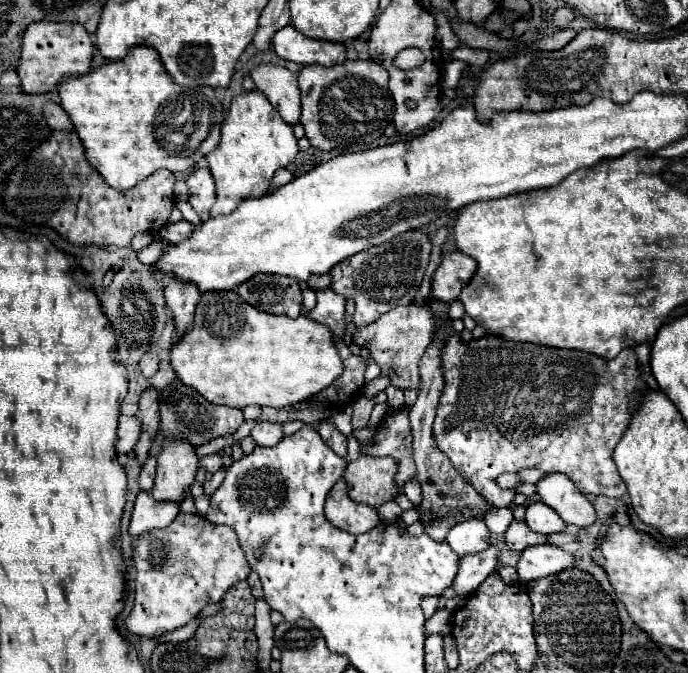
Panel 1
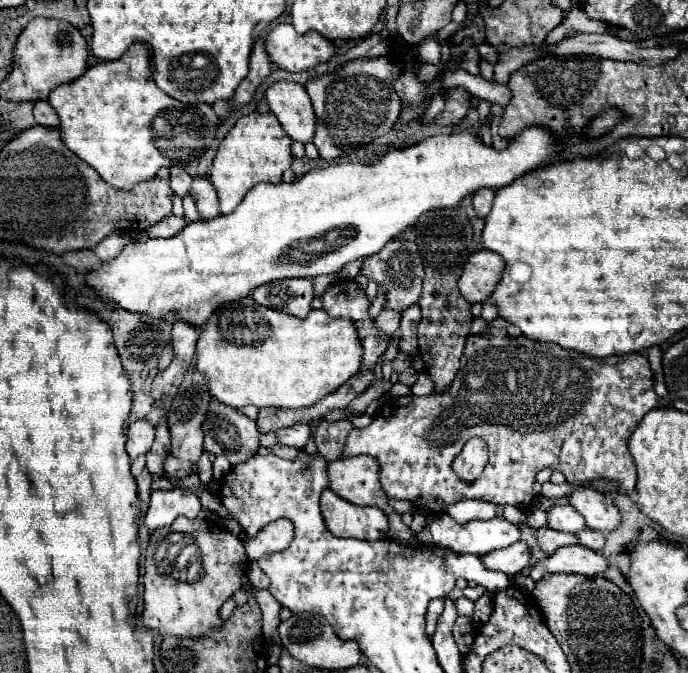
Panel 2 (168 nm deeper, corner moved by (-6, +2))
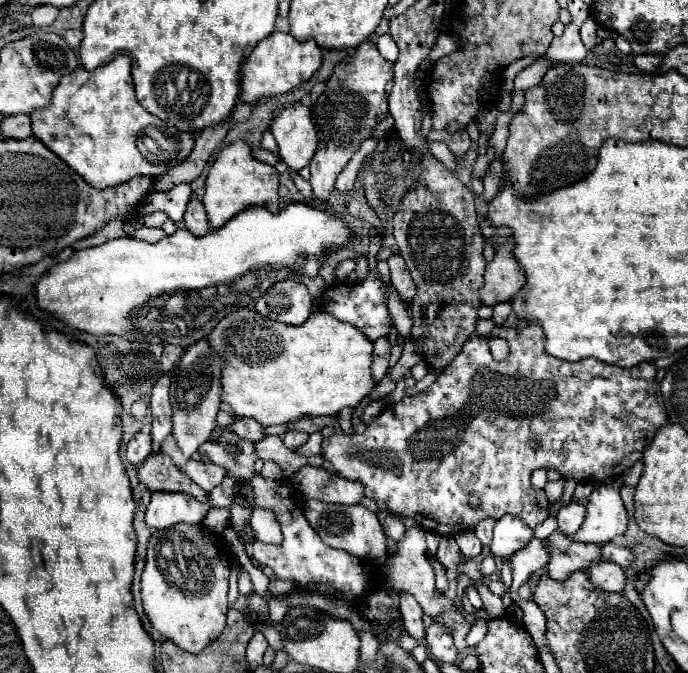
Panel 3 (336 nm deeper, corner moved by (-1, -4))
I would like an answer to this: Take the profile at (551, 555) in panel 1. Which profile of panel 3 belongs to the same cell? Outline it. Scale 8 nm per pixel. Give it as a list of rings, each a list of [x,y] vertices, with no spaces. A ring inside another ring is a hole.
[[[612,562],[596,564],[594,568],[588,568],[586,574],[604,592],[622,592],[626,586],[626,572],[618,564],[612,564]]]

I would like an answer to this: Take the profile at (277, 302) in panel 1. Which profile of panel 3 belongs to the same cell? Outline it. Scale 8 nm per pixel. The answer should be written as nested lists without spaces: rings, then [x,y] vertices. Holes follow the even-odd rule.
[[[288,278],[272,284],[258,298],[256,312],[270,320],[298,326],[312,314],[312,298],[304,284]]]

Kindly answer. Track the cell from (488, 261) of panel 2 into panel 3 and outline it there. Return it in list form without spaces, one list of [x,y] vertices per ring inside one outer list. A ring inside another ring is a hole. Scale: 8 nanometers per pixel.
[[[488,218],[480,222],[480,228],[487,241],[494,246],[494,260],[486,268],[482,286],[482,304],[496,306],[500,302],[512,300],[520,288],[526,284],[526,276],[518,260],[514,258],[514,240],[501,238],[501,232],[510,232],[506,226],[492,226]]]

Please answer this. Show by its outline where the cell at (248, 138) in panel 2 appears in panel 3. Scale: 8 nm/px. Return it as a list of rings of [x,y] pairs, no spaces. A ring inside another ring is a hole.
[[[236,140],[234,144],[226,146],[218,154],[218,160],[208,170],[202,204],[206,208],[208,222],[214,230],[222,228],[228,220],[232,220],[236,214],[240,214],[244,208],[250,208],[250,206],[264,206],[264,208],[270,208],[270,212],[280,210],[278,172],[274,170],[274,166],[254,160],[250,152],[252,150],[244,140]]]

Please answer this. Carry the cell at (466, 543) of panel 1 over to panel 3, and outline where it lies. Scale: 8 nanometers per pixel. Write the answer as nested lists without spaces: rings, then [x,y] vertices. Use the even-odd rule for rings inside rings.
[[[504,514],[500,520],[496,520],[494,526],[494,540],[492,540],[492,556],[496,558],[510,558],[518,550],[526,548],[530,540],[534,538],[534,530],[528,528],[518,516]]]

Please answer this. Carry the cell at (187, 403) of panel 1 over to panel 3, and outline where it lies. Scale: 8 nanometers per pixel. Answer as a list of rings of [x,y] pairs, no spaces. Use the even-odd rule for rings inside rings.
[[[226,430],[218,442],[204,442],[200,446],[200,454],[210,456],[214,464],[220,464],[222,468],[226,468],[228,476],[250,480],[256,474],[254,442],[238,440],[230,430]]]

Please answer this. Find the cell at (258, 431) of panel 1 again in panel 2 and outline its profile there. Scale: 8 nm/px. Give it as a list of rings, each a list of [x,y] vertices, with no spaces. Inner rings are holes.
[[[295,424],[289,428],[279,428],[275,432],[275,436],[277,436],[277,444],[281,444],[281,446],[303,448],[309,438],[309,432],[311,432],[311,428],[307,424]]]

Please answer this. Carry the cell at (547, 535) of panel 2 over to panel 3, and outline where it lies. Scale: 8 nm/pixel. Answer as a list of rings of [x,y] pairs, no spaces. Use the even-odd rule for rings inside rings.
[[[554,532],[550,536],[552,556],[548,562],[550,576],[554,580],[564,582],[570,574],[578,570],[586,570],[596,562],[602,562],[602,550],[596,544],[578,544],[572,542],[562,532]]]

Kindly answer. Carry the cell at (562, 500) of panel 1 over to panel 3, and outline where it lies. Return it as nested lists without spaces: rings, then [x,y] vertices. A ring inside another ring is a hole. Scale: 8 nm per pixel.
[[[604,480],[594,486],[588,500],[588,514],[582,528],[570,538],[584,544],[604,546],[626,532],[628,514],[620,498],[622,480]]]

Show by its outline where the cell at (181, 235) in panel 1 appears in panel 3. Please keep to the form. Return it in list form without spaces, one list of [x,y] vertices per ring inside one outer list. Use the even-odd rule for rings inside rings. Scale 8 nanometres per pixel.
[[[142,226],[134,232],[134,238],[144,240],[144,242],[158,242],[162,236],[164,236],[164,232],[160,228],[148,228],[148,226]]]

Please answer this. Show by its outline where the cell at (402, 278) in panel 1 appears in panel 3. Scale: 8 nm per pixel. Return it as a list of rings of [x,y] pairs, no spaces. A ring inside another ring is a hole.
[[[400,254],[392,256],[388,260],[388,266],[390,266],[390,276],[392,276],[392,284],[394,284],[396,292],[402,296],[404,302],[412,302],[416,288],[414,288],[414,282],[410,278],[410,272],[408,272],[402,256]]]

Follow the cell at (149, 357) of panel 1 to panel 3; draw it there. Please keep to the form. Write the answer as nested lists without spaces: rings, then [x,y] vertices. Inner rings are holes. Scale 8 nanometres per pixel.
[[[164,346],[164,352],[162,352],[162,368],[164,368],[164,372],[172,370],[172,366],[182,356],[182,352],[184,350],[180,346]]]

